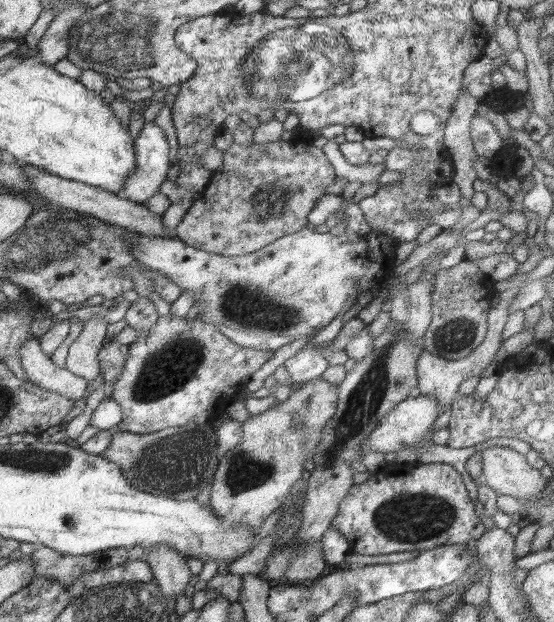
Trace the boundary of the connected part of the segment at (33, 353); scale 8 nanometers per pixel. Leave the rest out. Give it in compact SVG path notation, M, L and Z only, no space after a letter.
M29 338L19 349L21 367L31 383L66 398L83 398L89 382L74 376L66 368L59 368L44 354L39 338Z

